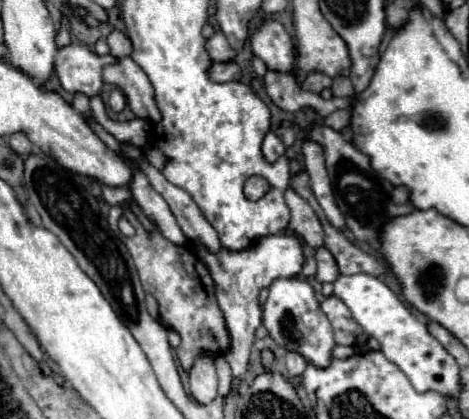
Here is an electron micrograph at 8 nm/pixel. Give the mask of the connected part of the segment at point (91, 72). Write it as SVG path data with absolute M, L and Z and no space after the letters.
M68 45L58 49L56 75L62 87L70 93L84 93L88 97L102 89L102 67L106 57L92 53L86 45Z

